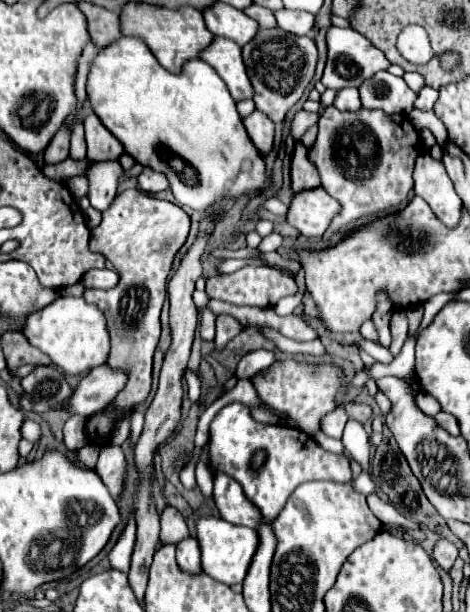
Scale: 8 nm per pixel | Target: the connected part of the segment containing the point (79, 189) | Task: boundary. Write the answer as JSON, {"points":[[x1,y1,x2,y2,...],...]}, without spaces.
{"points":[[87,175,71,177,71,179,67,179,67,187,69,187,69,191,73,193,75,199,81,199,81,197,85,197,87,191,89,191,89,179,87,179]]}

